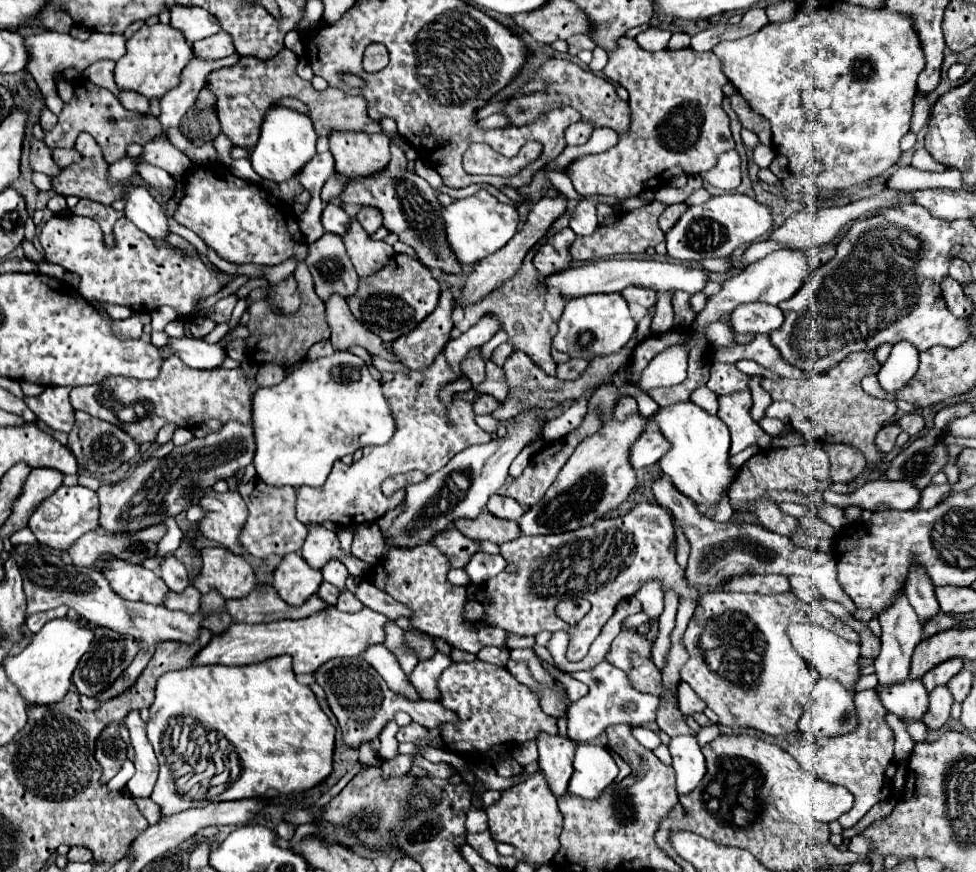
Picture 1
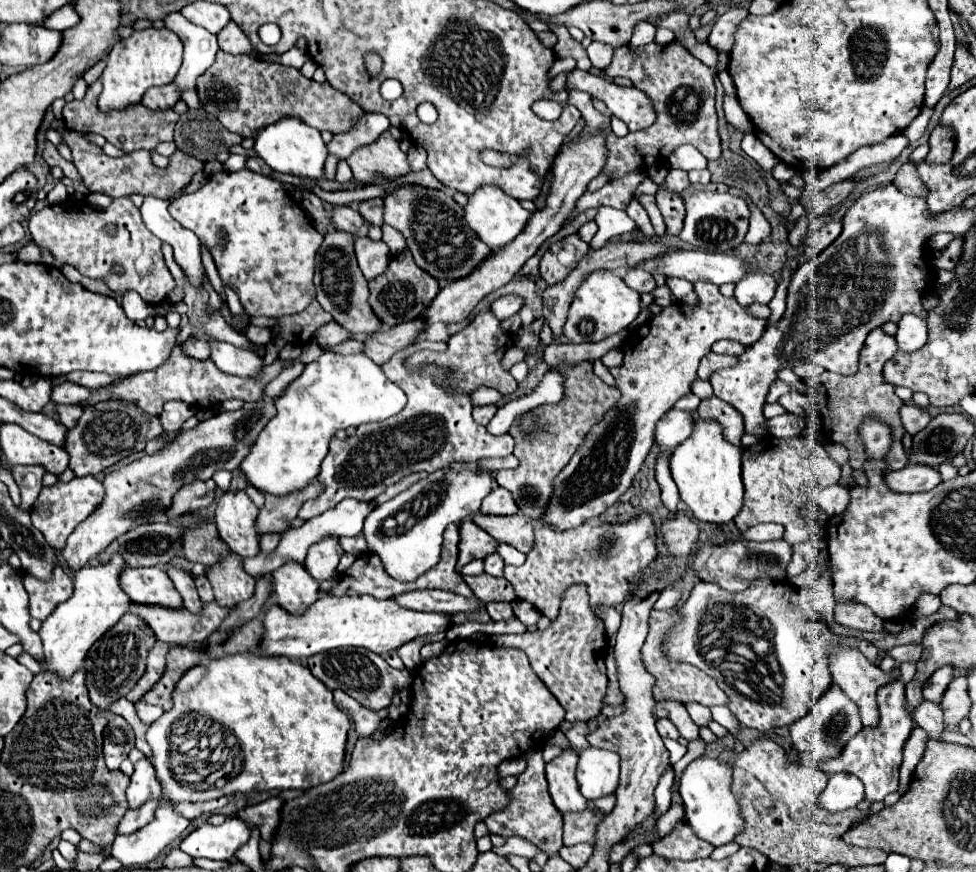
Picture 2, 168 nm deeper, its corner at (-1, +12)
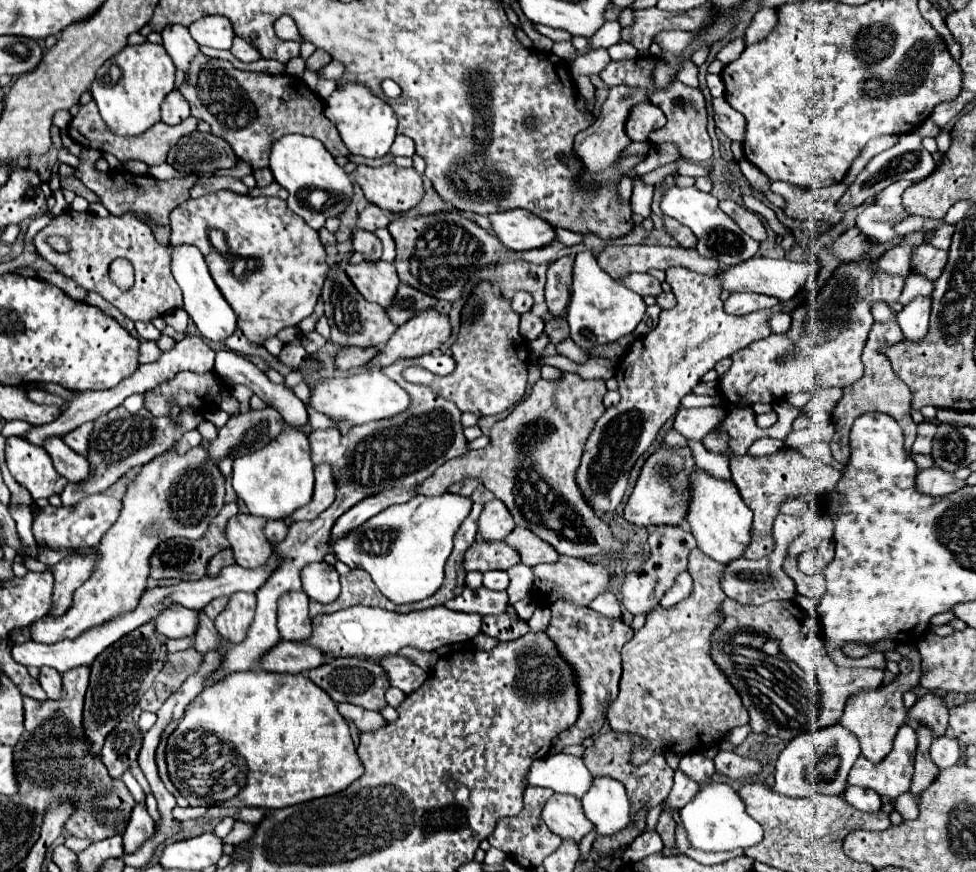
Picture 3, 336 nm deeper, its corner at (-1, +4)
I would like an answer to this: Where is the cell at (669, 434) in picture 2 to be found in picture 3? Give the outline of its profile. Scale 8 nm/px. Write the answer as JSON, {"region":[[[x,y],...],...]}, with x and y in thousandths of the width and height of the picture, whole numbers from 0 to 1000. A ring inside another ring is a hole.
{"region":[[[722,467],[722,469],[696,469],[690,492],[698,497],[704,506],[718,506],[741,478],[741,471],[735,467]]]}

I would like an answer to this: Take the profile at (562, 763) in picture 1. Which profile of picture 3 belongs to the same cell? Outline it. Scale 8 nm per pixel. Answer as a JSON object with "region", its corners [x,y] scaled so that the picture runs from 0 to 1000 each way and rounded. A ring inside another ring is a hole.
{"region":[[[567,912],[556,925],[556,942],[573,960],[587,964],[593,964],[608,951],[608,944],[597,935],[595,916],[589,916],[587,912]]]}

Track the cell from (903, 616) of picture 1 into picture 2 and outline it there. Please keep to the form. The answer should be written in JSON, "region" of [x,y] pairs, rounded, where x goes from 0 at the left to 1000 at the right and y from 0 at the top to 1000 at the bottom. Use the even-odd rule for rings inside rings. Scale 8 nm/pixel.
{"region":[[[915,767],[915,774],[917,774],[917,779],[913,783],[905,786],[905,790],[901,790],[901,797],[899,797],[901,818],[903,818],[901,834],[882,836],[880,843],[876,843],[876,847],[872,847],[872,852],[868,852],[868,859],[864,861],[864,866],[860,866],[860,870],[847,870],[847,873],[839,875],[839,882],[845,886],[864,884],[864,886],[878,889],[886,900],[886,916],[892,921],[905,919],[907,912],[919,907],[921,880],[925,875],[925,857],[935,838],[935,827],[927,811],[927,786],[923,781],[921,767]]]}

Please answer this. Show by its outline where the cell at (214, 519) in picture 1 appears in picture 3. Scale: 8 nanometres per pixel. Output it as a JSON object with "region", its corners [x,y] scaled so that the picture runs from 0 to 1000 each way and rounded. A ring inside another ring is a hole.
{"region":[[[245,588],[233,597],[233,620],[239,630],[241,646],[253,653],[265,650],[274,643],[280,627],[269,616],[269,593]]]}

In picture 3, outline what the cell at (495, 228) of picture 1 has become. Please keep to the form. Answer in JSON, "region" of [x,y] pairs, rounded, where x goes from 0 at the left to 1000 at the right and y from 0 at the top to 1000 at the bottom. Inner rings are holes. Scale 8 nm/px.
{"region":[[[522,240],[501,247],[505,269],[524,288],[552,286],[569,276],[567,260],[538,240]]]}

